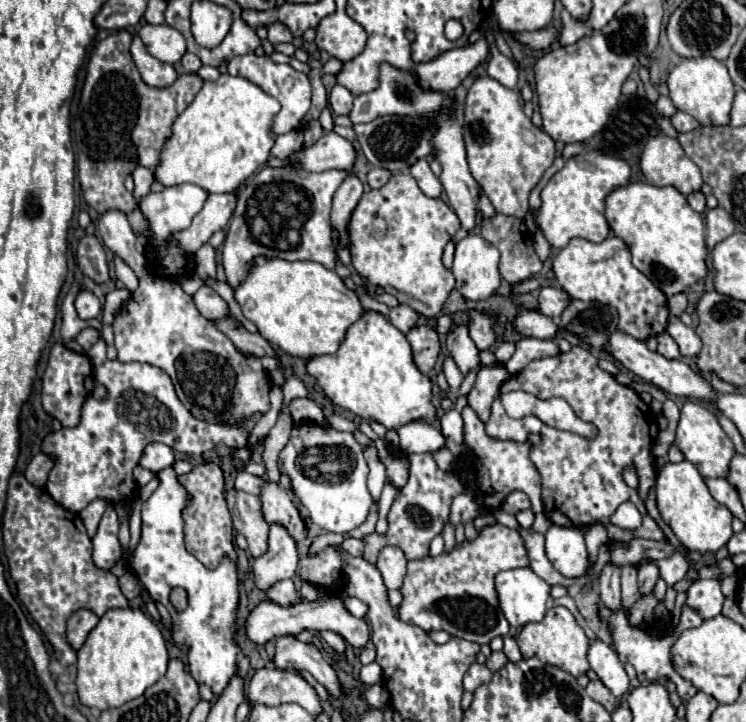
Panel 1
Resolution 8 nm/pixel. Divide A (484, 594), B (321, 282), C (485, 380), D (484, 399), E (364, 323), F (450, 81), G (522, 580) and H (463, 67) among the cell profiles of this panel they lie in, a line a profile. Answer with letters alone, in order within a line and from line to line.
A
B
C D
E
F H
G

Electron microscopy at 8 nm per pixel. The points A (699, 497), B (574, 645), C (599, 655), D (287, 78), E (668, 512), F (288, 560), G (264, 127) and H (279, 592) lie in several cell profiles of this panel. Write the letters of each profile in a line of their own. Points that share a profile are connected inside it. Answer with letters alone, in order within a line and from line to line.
A E
B
C
D
F
G
H

